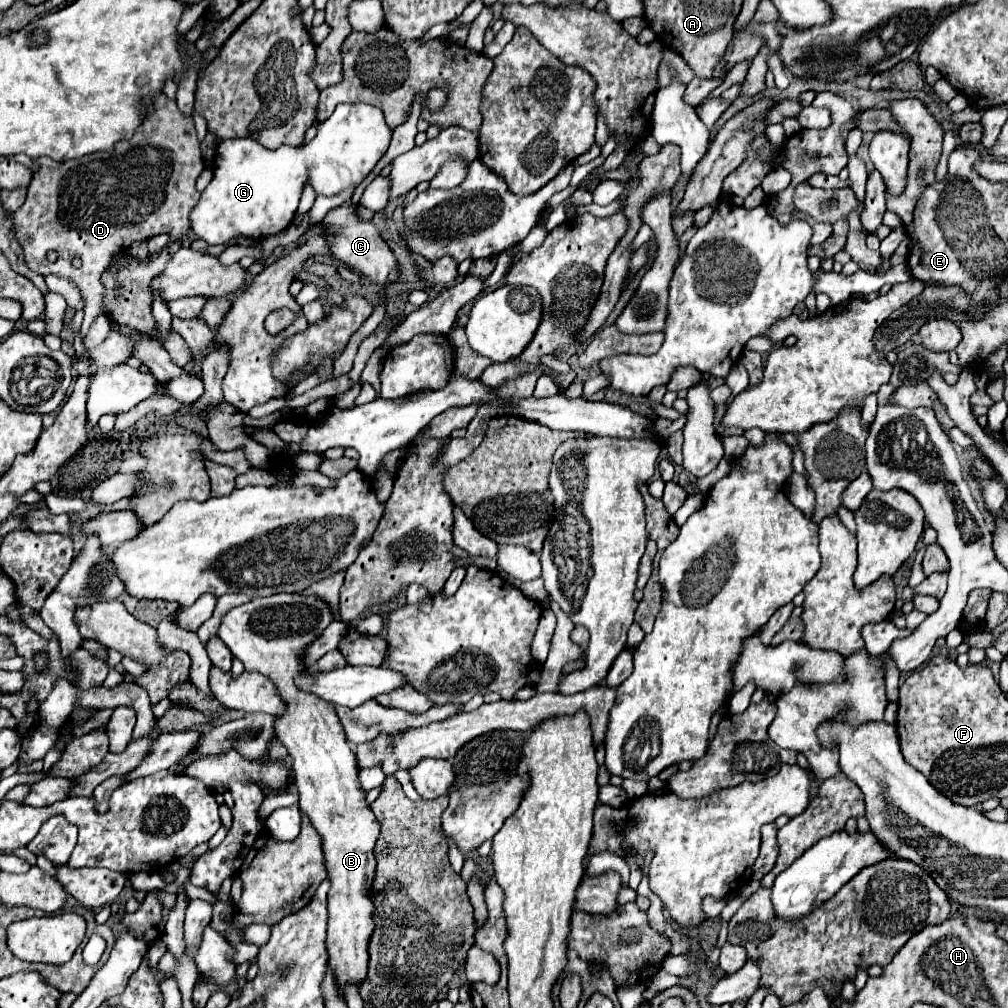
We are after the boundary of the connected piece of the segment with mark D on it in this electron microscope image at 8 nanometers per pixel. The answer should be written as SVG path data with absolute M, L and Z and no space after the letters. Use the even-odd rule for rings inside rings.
M167 95L155 97L155 110L151 117L141 123L141 129L129 141L121 141L115 145L113 153L93 153L81 159L69 161L53 161L49 157L39 157L37 171L33 175L31 185L27 187L25 203L13 213L13 233L23 249L23 257L29 269L39 275L55 273L59 277L71 279L81 293L85 321L81 327L81 339L87 337L89 327L95 323L101 311L101 295L105 287L101 287L101 273L111 265L113 257L121 251L127 251L135 241L147 241L155 235L169 235L171 241L181 241L189 235L189 215L197 205L199 193L195 189L195 181L201 175L203 157L195 137L193 119L181 115L177 104ZM47 251L57 251L57 261L47 261ZM79 257L83 265L79 269L71 267L71 259Z

